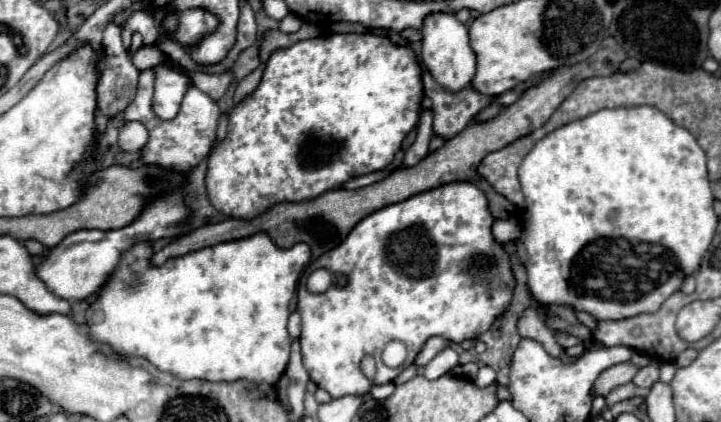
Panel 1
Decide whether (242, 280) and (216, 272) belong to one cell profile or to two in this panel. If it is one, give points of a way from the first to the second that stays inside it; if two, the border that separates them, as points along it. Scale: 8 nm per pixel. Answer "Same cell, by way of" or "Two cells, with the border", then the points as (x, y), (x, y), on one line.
Same cell, by way of (229, 276)

